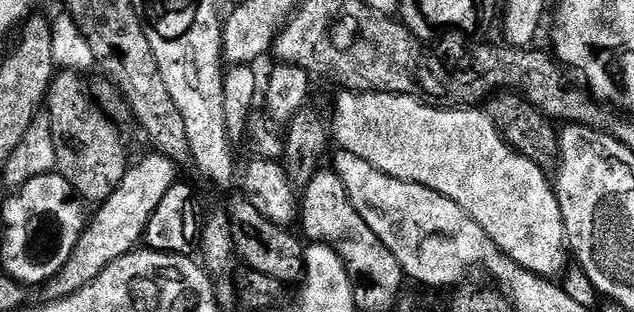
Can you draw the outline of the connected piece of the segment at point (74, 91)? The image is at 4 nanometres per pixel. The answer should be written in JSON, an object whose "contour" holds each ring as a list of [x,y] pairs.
{"contour":[[[75,72],[56,73],[47,89],[45,111],[51,125],[51,150],[55,153],[53,166],[84,203],[102,204],[121,184],[129,169],[129,161],[118,132],[91,103],[79,77]]]}

